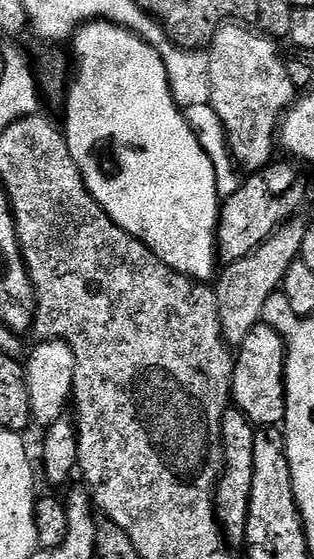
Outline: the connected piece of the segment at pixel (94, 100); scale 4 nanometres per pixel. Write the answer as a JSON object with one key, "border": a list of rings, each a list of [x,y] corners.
{"border":[[[92,21],[83,24],[73,36],[74,43],[75,51],[79,54],[79,68],[76,69],[75,75],[73,71],[73,82],[65,91],[65,104],[67,103],[65,134],[67,148],[81,173],[83,183],[89,189],[91,196],[97,201],[97,205],[101,205],[101,209],[105,209],[105,213],[110,219],[121,229],[125,229],[125,233],[129,233],[134,239],[145,244],[169,270],[187,275],[190,279],[196,281],[214,280],[217,275],[217,267],[215,271],[215,263],[217,264],[215,230],[219,224],[219,209],[221,206],[221,200],[217,193],[217,177],[214,176],[213,163],[198,143],[193,129],[187,123],[184,112],[175,104],[175,98],[167,80],[165,61],[159,56],[157,49],[153,49],[153,45],[146,43],[140,35],[135,35],[124,27],[118,27],[116,23],[106,21]]]}

